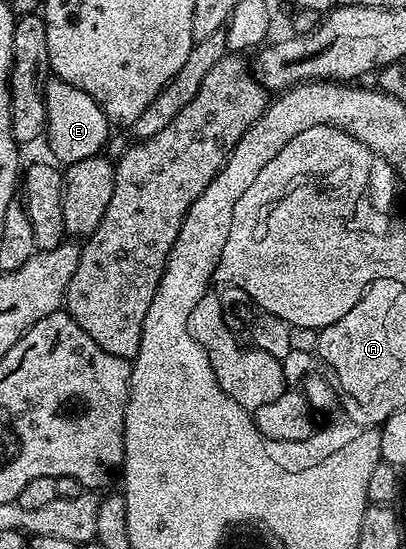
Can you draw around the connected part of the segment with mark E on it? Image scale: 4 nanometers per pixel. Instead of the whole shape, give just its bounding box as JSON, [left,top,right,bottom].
[44,76,110,164]

